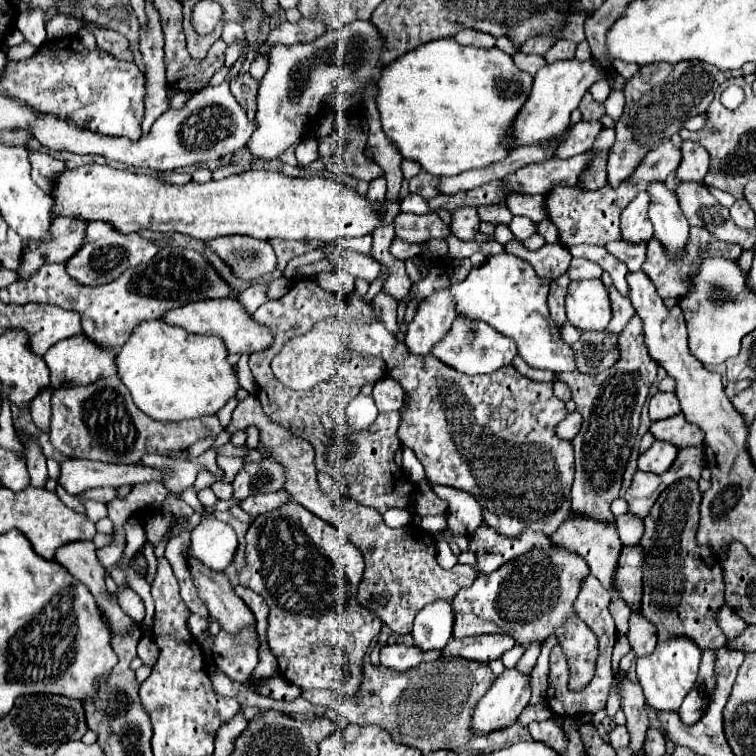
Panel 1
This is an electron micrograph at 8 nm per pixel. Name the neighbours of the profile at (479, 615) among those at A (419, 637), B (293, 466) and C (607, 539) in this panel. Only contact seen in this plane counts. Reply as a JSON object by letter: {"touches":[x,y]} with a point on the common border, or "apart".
{"A":{"touches":[453,618]},"B":{"touches":[464,587]},"C":{"touches":[576,554]}}

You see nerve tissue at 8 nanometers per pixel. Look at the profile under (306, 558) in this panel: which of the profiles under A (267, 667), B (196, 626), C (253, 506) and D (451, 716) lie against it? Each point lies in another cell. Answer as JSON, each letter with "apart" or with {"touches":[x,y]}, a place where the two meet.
{"A":{"touches":[274,656]},"B":"apart","C":{"touches":[272,510]},"D":{"touches":[359,686]}}

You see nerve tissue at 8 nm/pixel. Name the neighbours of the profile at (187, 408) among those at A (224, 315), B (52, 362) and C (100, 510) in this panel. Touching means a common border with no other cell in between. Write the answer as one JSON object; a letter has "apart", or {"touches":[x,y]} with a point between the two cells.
{"A":{"touches":[198,334]},"B":{"touches":[116,363]},"C":"apart"}

